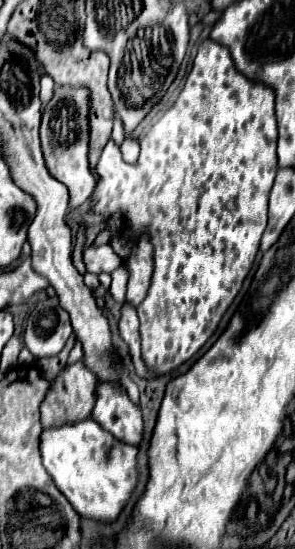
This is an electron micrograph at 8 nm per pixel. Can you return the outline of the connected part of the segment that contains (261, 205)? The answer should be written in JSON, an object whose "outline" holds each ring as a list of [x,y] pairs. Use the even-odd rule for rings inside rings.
{"outline":[[[205,39],[199,45],[197,57],[193,61],[193,69],[185,81],[185,87],[181,89],[175,105],[151,127],[151,131],[143,137],[141,141],[141,155],[137,159],[137,163],[125,163],[119,151],[119,145],[113,143],[113,139],[107,141],[101,159],[97,161],[97,175],[101,181],[97,181],[97,189],[91,197],[91,211],[103,217],[111,217],[113,213],[121,213],[125,219],[125,227],[121,231],[121,237],[125,237],[129,243],[137,243],[141,237],[147,237],[153,245],[153,277],[151,277],[151,285],[147,291],[147,297],[139,303],[137,313],[139,313],[139,321],[141,321],[141,355],[143,361],[147,365],[147,369],[155,375],[163,375],[169,373],[171,369],[179,367],[181,363],[185,363],[187,359],[191,359],[201,345],[209,339],[209,335],[215,331],[215,327],[219,325],[223,313],[227,311],[227,307],[231,305],[231,301],[235,299],[235,295],[239,293],[243,279],[247,277],[257,249],[259,249],[259,241],[261,235],[267,227],[267,205],[269,205],[269,191],[273,187],[273,179],[277,173],[277,155],[275,155],[275,147],[277,147],[277,119],[275,119],[275,89],[263,85],[261,81],[251,81],[247,79],[241,71],[237,71],[231,53],[225,45],[221,43],[213,43],[211,39]]]}

